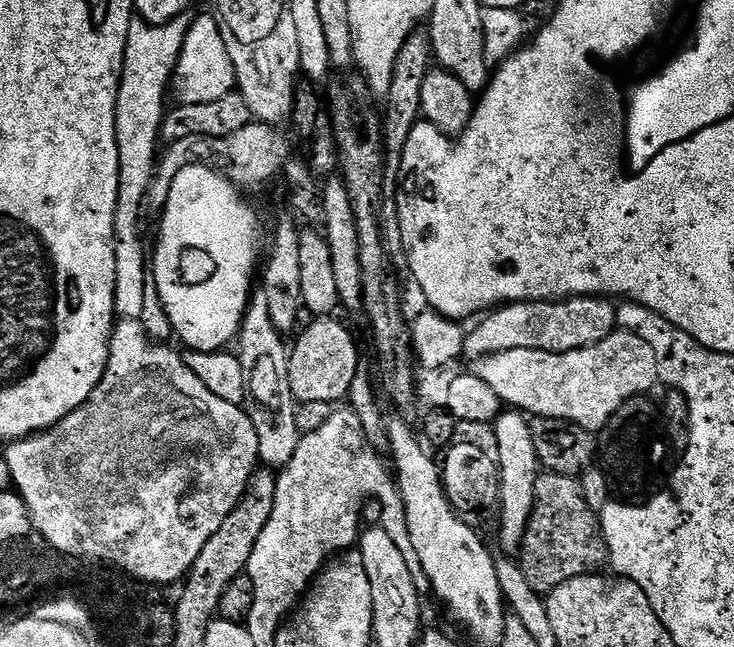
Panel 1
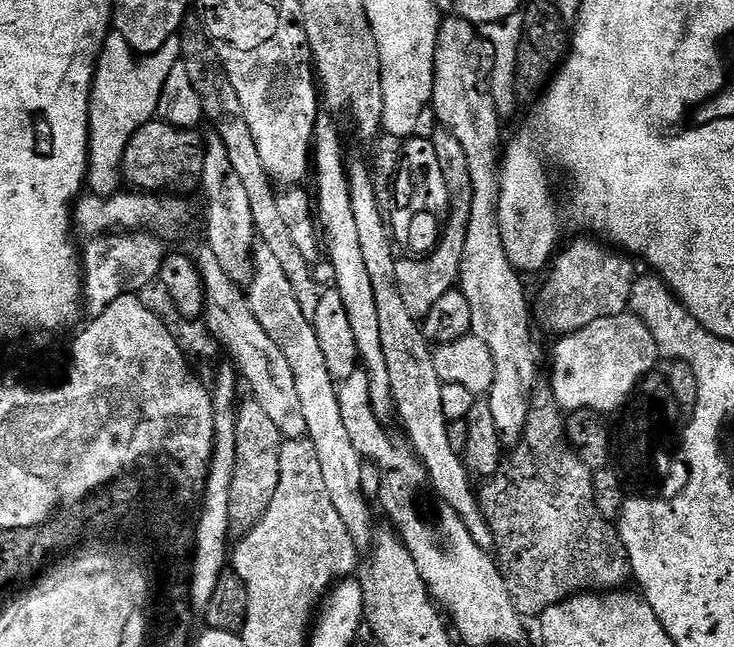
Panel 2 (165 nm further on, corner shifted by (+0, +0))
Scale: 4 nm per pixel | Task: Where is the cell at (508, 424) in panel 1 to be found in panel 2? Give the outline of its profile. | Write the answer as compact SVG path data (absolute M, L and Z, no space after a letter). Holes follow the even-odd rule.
M449 15L440 25L438 46L436 47L436 70L434 90L432 91L431 111L441 120L443 127L452 136L462 142L466 150L466 162L470 165L470 182L474 182L474 202L470 202L470 222L466 232L466 250L460 267L459 291L470 302L471 335L486 342L490 346L490 354L494 362L494 378L492 388L486 394L490 411L500 431L503 443L514 446L519 442L521 434L526 430L526 420L532 409L532 392L538 387L536 375L540 372L540 360L536 357L536 344L532 341L532 324L534 316L530 311L530 300L524 293L521 273L510 262L506 246L502 242L502 226L500 225L500 177L502 175L502 140L500 144L500 123L502 117L492 97L492 67L496 61L496 53L492 51L492 43L477 25L460 16Z

